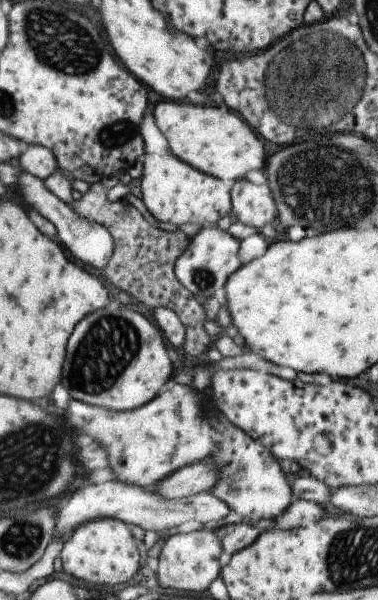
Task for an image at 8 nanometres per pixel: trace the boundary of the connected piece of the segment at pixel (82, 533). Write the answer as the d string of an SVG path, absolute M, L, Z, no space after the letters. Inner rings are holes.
M101 518L77 526L62 549L62 570L92 584L126 584L140 568L140 552L131 527L119 518Z

